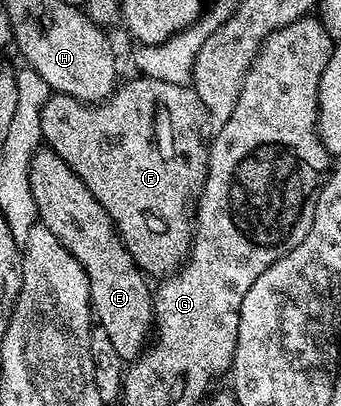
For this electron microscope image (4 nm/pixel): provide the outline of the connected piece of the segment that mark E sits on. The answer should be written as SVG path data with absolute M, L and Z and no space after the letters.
M40 149L31 158L29 189L33 193L38 222L47 227L49 233L77 257L81 269L85 269L94 322L109 333L113 349L117 349L124 361L138 359L153 335L153 291L150 286L147 288L148 276L133 261L115 222L101 201L89 193L85 181L50 149Z

